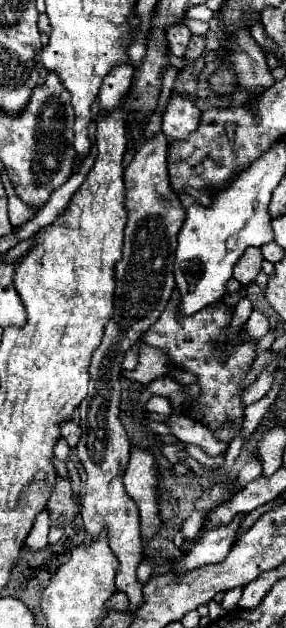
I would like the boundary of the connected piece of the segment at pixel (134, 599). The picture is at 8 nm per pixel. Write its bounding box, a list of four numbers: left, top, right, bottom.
[76,133,186,609]

